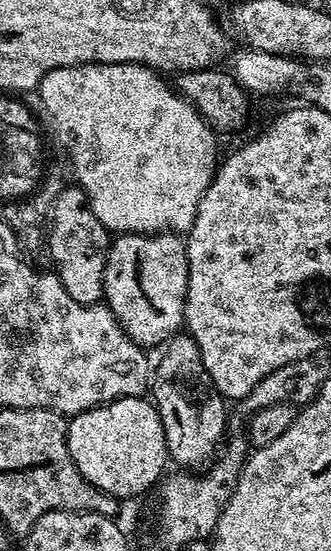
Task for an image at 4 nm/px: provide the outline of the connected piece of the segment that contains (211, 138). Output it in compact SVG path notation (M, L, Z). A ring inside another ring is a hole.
M87 62L84 66L67 66L66 68L54 68L44 74L44 79L38 87L38 97L44 105L44 114L52 117L52 122L56 125L56 130L60 133L60 138L64 141L64 146L68 149L68 154L72 157L72 166L76 169L75 181L86 192L90 208L98 220L110 232L117 235L122 234L158 234L161 232L171 232L183 235L191 230L198 204L206 192L206 188L216 177L218 169L218 157L216 158L216 138L211 126L205 122L203 116L171 85L163 82L161 75L149 66L139 66L136 62Z

